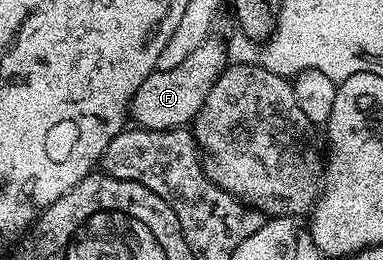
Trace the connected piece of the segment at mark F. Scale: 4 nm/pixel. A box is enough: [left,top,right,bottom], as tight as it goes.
[129,36,228,130]

